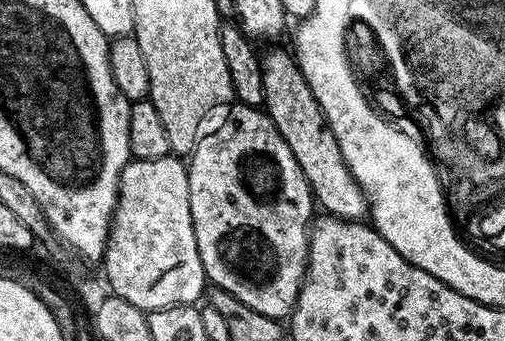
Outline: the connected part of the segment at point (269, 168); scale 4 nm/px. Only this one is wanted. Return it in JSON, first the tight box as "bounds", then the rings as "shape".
{"bounds":[188,105,315,320],"shape":[[[233,105],[228,108],[228,115],[218,127],[217,132],[208,136],[202,134],[199,145],[188,160],[189,169],[189,200],[191,201],[191,221],[195,229],[195,241],[199,249],[199,257],[203,261],[205,278],[213,287],[221,287],[231,293],[243,305],[255,309],[255,313],[263,313],[263,317],[284,320],[292,312],[301,292],[301,283],[305,279],[305,262],[309,259],[309,229],[315,215],[313,191],[307,185],[307,177],[303,177],[303,169],[299,169],[299,161],[295,161],[295,153],[287,149],[287,141],[280,136],[264,110],[255,107]]]}

